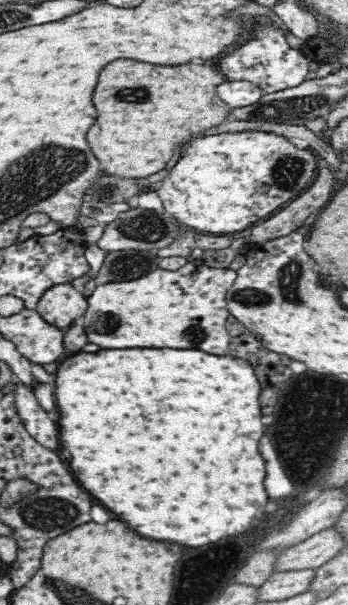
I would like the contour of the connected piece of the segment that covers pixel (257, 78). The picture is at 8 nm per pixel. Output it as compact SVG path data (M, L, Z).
M272 20L271 23L256 24L254 36L250 38L250 42L246 42L238 50L226 54L220 60L220 72L228 80L251 82L261 88L264 94L272 94L276 91L297 87L307 79L311 60L299 49L291 48L286 41L286 36L278 28L272 26L273 22L276 20Z

